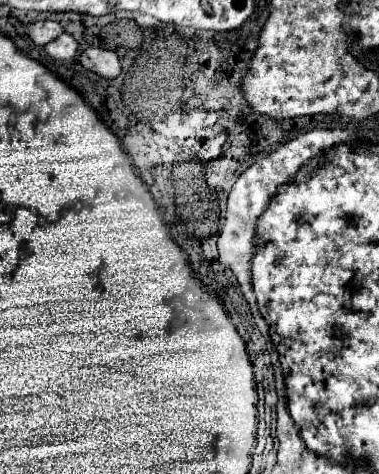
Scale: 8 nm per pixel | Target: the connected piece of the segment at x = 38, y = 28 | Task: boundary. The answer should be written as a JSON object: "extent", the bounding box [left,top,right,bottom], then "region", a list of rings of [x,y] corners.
{"extent":[29,20,63,46],"region":[[[41,20],[41,22],[33,22],[29,24],[29,38],[37,44],[37,46],[45,46],[47,42],[55,40],[59,34],[63,32],[61,24],[59,22],[53,22],[53,20]]]}

